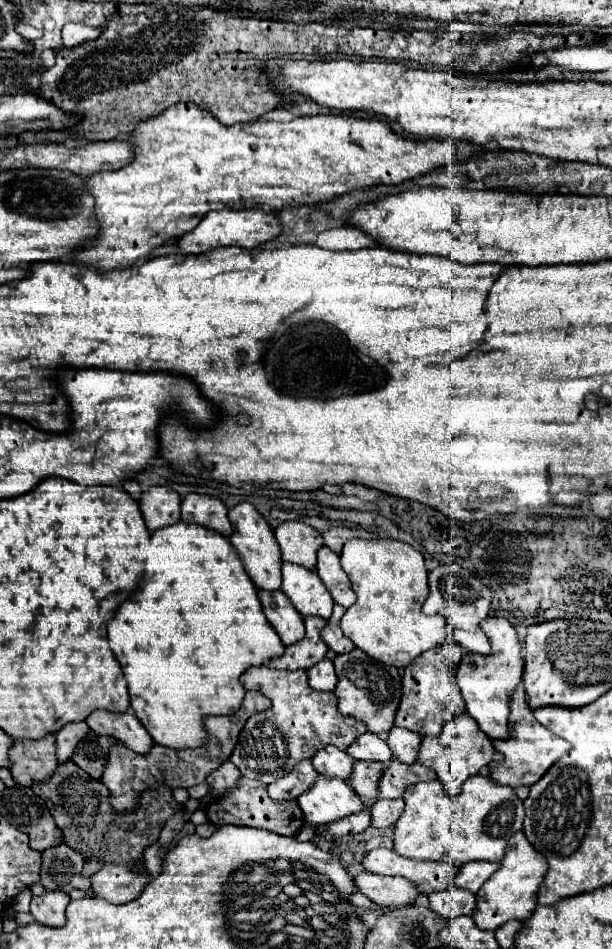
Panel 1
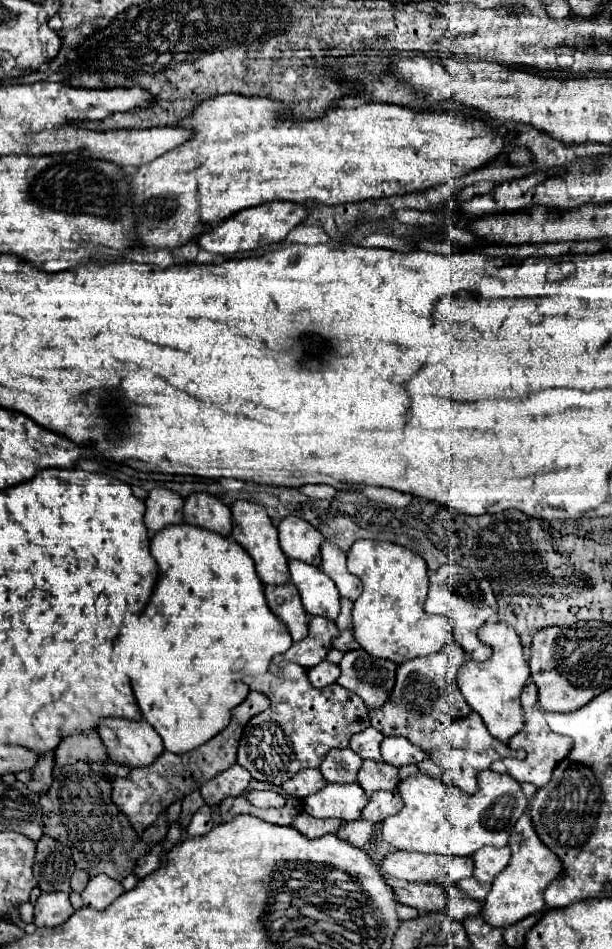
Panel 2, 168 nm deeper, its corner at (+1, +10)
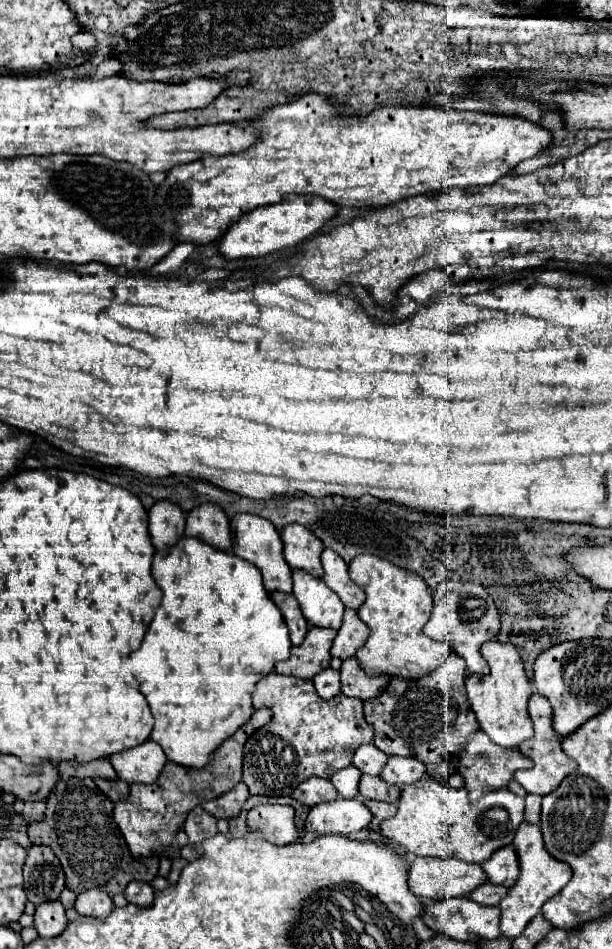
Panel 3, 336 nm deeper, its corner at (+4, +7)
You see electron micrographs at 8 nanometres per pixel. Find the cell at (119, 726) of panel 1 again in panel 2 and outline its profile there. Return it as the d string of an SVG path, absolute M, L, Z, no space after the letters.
M103 719L99 737L107 749L107 757L119 765L145 767L165 751L161 737L147 721Z

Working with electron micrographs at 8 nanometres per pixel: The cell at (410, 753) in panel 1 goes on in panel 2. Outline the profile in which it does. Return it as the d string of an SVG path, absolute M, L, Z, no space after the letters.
M385 737L381 745L383 761L393 767L405 767L413 763L421 763L427 759L427 753L423 753L419 747L411 745L411 741L403 737Z

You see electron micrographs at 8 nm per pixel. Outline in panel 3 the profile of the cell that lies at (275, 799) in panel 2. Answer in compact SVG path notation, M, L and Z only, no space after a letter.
M258 804L248 810L248 828L250 832L262 830L266 840L282 846L298 842L306 834L304 828L296 828L290 806L280 804Z

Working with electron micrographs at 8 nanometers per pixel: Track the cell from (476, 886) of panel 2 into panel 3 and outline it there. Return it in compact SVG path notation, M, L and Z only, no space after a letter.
M484 882L484 884L480 884L480 888L476 888L476 892L470 892L468 898L476 900L478 904L484 904L484 906L498 906L498 902L506 896L506 892L508 890L504 886Z

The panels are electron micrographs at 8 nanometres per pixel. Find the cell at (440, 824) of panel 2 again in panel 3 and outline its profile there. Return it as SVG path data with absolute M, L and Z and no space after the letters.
M432 778L406 784L398 800L398 812L392 820L380 824L382 834L416 856L458 858L464 862L484 862L498 848L512 844L516 828L524 814L524 798L502 788L500 792L488 792L480 800L468 800L464 788L450 788Z

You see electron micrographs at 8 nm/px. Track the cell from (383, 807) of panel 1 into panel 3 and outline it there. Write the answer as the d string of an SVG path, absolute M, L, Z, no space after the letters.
M366 800L366 806L372 812L372 822L370 822L370 830L378 830L380 824L388 818L392 818L396 814L396 804L390 802L378 802L378 800Z

